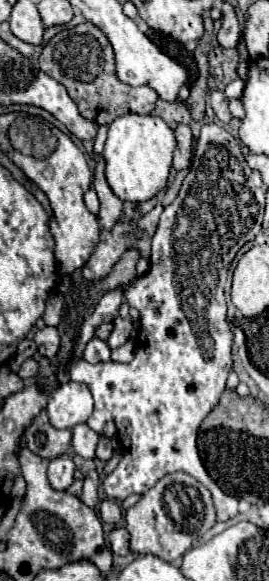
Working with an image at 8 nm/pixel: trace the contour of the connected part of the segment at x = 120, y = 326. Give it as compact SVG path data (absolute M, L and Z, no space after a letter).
M116 317L114 319L114 331L108 337L110 349L116 349L116 347L124 345L128 341L128 337L130 337L130 331L132 331L132 323L122 319L122 317Z

